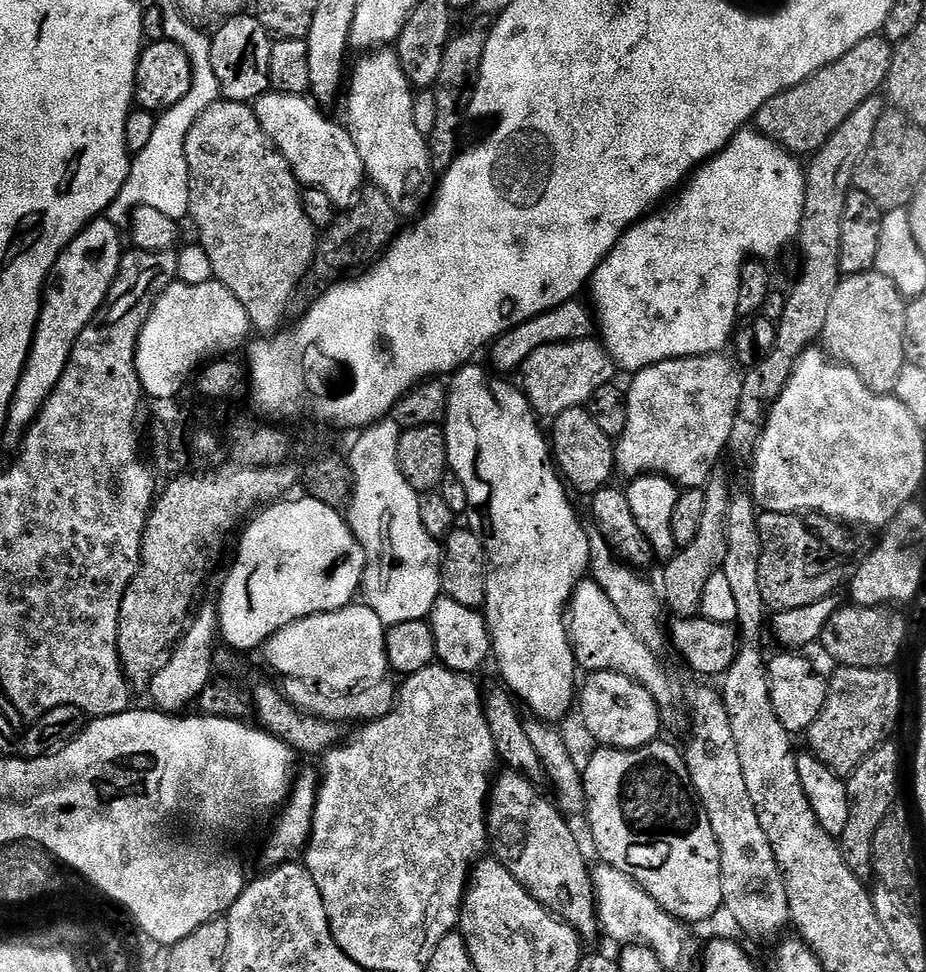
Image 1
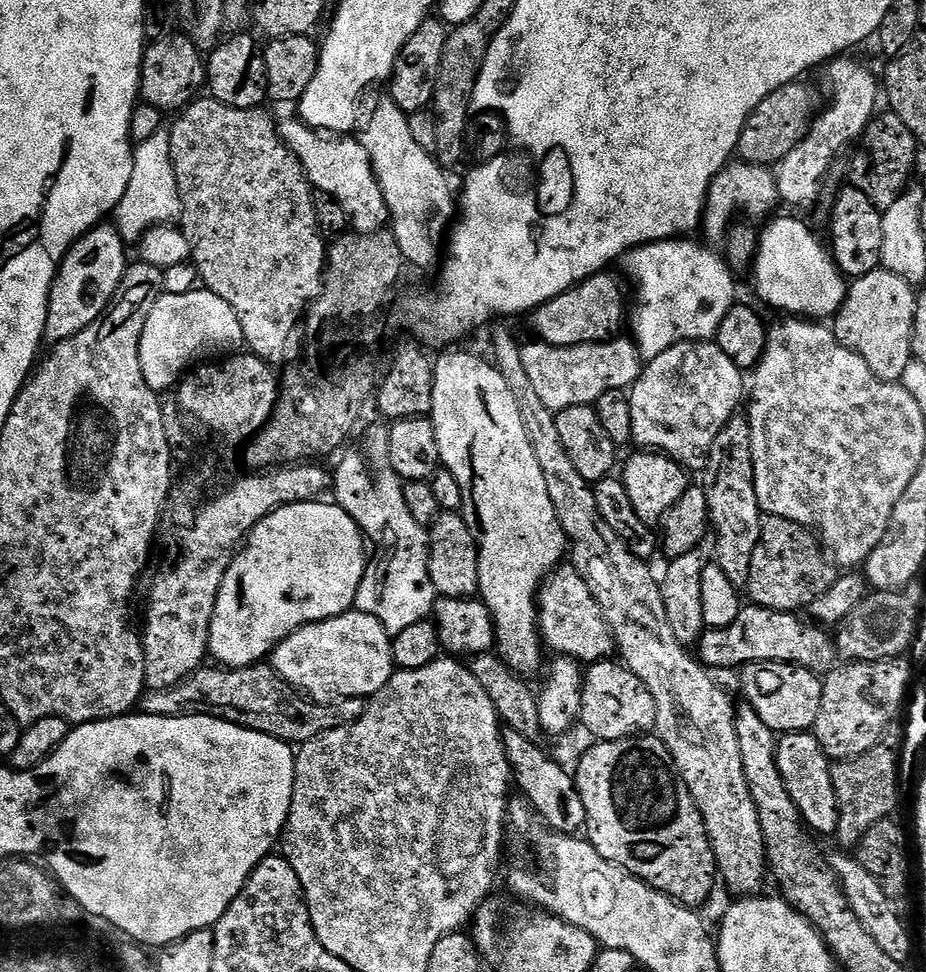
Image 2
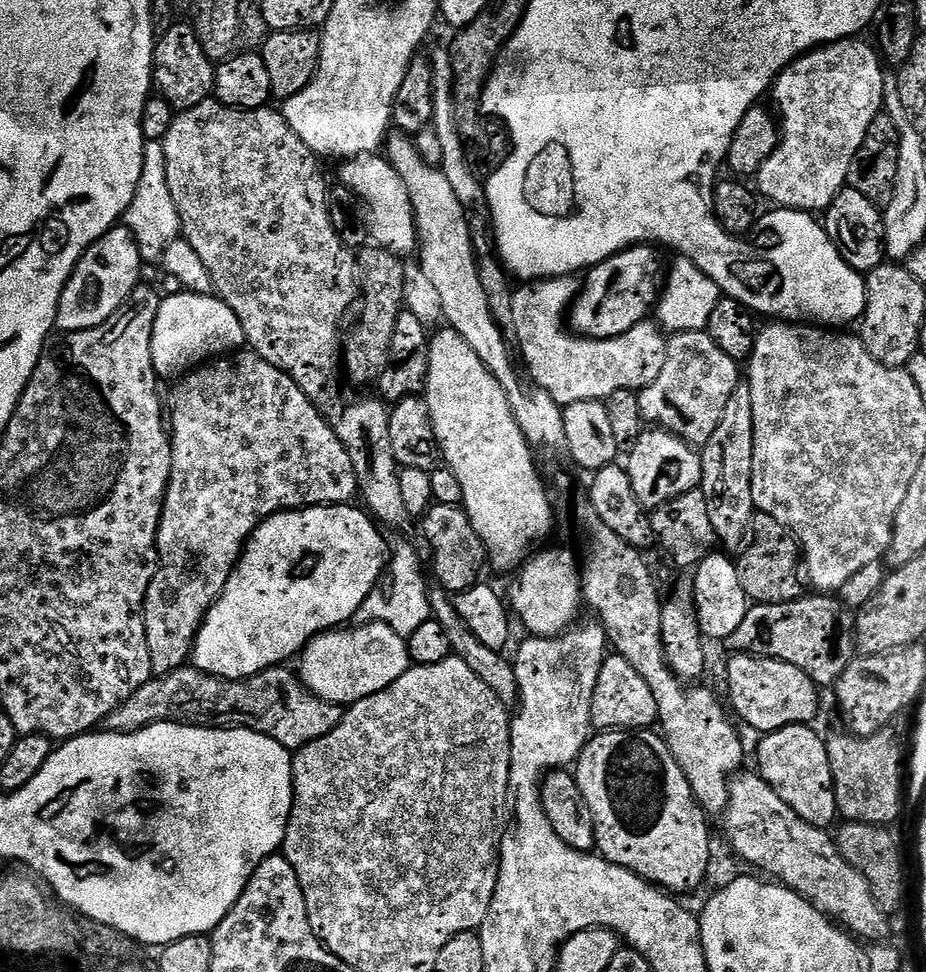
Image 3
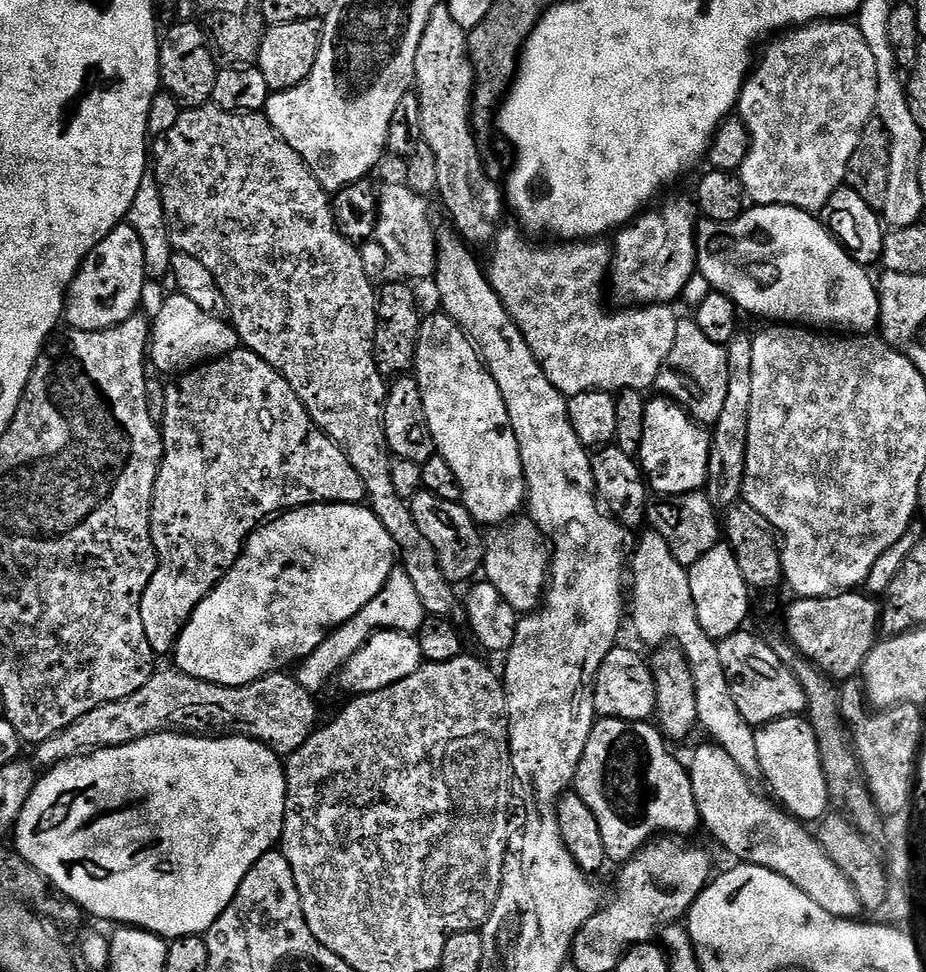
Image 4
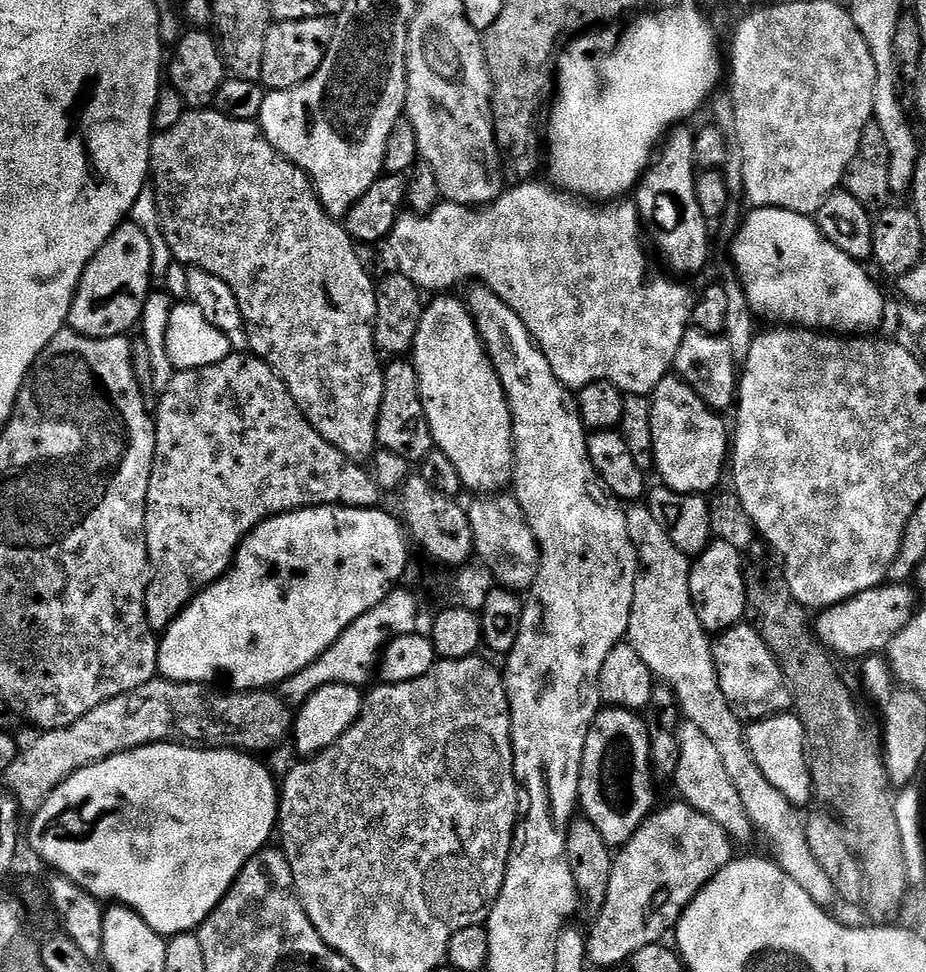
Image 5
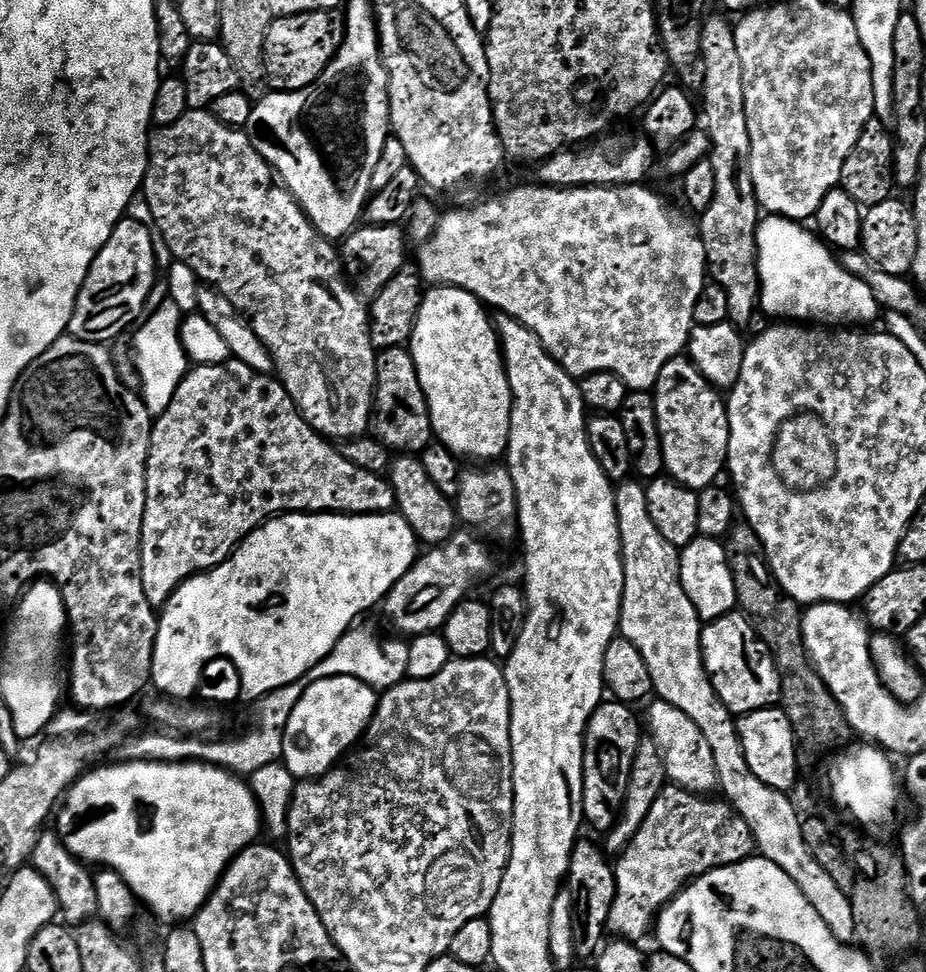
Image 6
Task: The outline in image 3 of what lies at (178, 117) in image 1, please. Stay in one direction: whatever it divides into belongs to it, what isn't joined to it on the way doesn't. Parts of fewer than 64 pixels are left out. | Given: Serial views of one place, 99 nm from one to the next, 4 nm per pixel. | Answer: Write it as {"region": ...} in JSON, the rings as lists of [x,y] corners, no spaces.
{"region":[[[145,143],[142,178],[138,178],[138,190],[134,190],[134,202],[130,202],[130,206],[124,212],[122,224],[134,238],[140,259],[145,265],[159,265],[166,246],[181,239],[178,210],[170,194],[170,185],[166,183],[166,154],[163,143]]]}

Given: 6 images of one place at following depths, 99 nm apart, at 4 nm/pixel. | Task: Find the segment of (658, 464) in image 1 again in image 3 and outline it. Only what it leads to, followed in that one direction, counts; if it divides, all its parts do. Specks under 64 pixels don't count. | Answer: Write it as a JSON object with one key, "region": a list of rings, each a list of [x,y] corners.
{"region":[[[707,331],[677,332],[668,340],[662,374],[652,384],[639,389],[642,414],[649,425],[673,432],[687,444],[703,446],[722,422],[722,410],[734,386],[742,382],[741,365],[730,354],[718,350]]]}

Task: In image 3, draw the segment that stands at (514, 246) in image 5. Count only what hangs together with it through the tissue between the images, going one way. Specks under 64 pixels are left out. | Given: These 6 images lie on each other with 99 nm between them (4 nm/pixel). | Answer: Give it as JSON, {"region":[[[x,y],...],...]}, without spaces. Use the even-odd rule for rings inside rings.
{"region":[[[380,154],[358,156],[339,165],[339,183],[347,186],[366,213],[369,241],[377,248],[387,248],[396,256],[408,258],[417,251],[416,223],[406,186],[393,170],[392,163]],[[575,275],[555,276],[549,280],[524,282],[512,293],[514,334],[518,356],[527,375],[537,388],[546,390],[558,405],[607,400],[610,394],[627,388],[639,390],[662,374],[668,340],[659,323],[645,322],[626,334],[609,340],[577,336],[566,327],[566,313],[581,281]]]}

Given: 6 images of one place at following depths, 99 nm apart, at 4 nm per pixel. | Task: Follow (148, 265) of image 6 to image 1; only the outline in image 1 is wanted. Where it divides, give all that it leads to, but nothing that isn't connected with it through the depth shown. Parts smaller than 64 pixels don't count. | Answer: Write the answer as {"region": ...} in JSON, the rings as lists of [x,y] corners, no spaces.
{"region":[[[108,219],[93,220],[69,242],[49,272],[40,305],[40,317],[36,323],[36,333],[32,339],[32,349],[8,411],[6,435],[12,446],[19,445],[28,427],[36,421],[36,415],[50,398],[54,386],[58,386],[58,378],[62,378],[66,362],[70,362],[74,342],[107,300],[108,291],[120,265],[120,236],[121,229]]]}

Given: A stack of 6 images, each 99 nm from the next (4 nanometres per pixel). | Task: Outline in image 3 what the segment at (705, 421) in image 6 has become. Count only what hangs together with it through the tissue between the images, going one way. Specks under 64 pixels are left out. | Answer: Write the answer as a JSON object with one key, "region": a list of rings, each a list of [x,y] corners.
{"region":[[[649,427],[634,442],[631,452],[626,456],[626,467],[630,474],[630,482],[634,485],[634,494],[638,494],[638,502],[649,510],[670,502],[670,498],[678,498],[687,492],[695,492],[700,487],[702,478],[702,462],[700,452],[673,432],[665,432],[663,428]]]}

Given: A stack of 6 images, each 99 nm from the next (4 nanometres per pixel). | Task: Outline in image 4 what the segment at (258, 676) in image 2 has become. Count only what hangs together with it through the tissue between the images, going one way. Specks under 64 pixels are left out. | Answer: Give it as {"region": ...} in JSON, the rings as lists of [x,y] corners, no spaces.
{"region":[[[169,666],[165,672],[153,671],[146,686],[142,686],[142,690],[134,690],[134,694],[130,694],[125,700],[106,702],[95,710],[90,710],[90,714],[82,714],[82,718],[78,718],[78,722],[74,722],[74,726],[66,726],[66,730],[54,734],[54,738],[46,738],[46,742],[35,745],[34,760],[37,765],[51,766],[59,764],[62,760],[73,760],[76,756],[94,752],[98,748],[117,748],[123,744],[153,736],[156,732],[179,732],[189,736],[213,738],[245,736],[262,742],[267,748],[274,749],[277,756],[287,758],[298,751],[316,731],[318,727],[316,700],[317,697],[313,693],[307,692],[296,681],[295,675],[289,674],[287,671],[271,672],[270,675],[258,678],[246,686],[222,686],[214,682],[199,680]]]}

